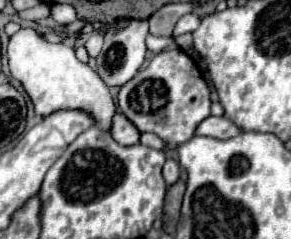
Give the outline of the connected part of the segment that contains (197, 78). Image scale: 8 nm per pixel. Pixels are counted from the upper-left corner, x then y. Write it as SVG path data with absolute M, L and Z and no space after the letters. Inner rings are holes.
M167 49L155 55L143 71L139 71L131 81L127 81L127 85L119 89L117 105L139 131L151 131L169 141L169 149L191 139L197 123L211 115L209 87L203 73L181 49Z

